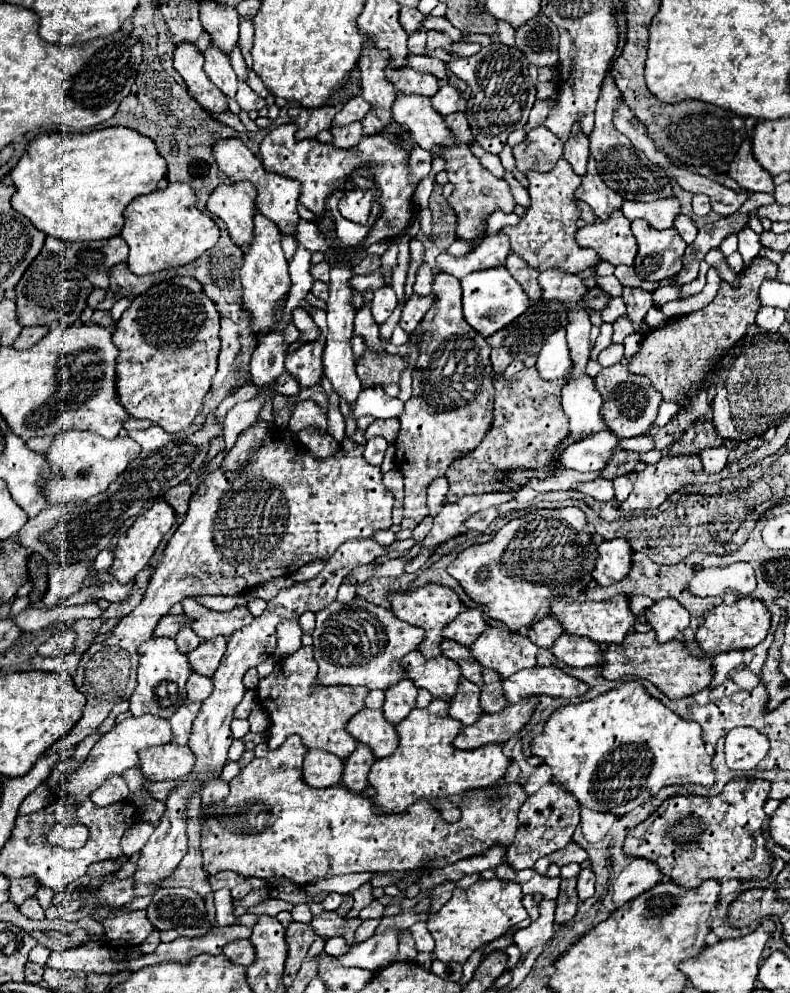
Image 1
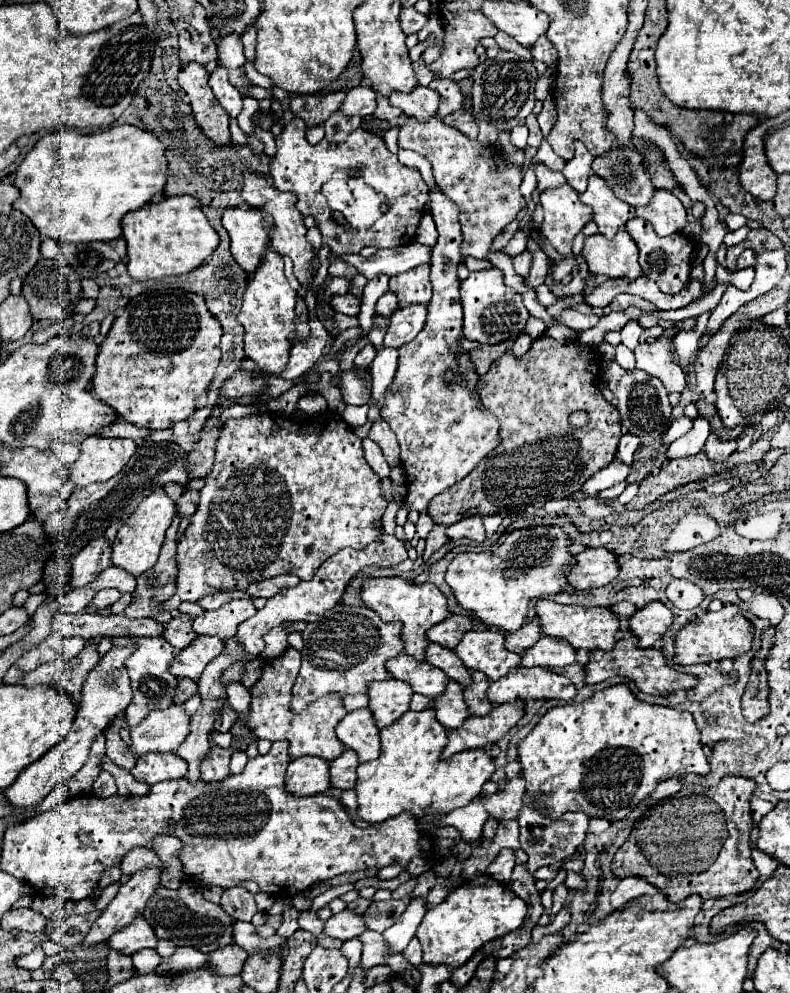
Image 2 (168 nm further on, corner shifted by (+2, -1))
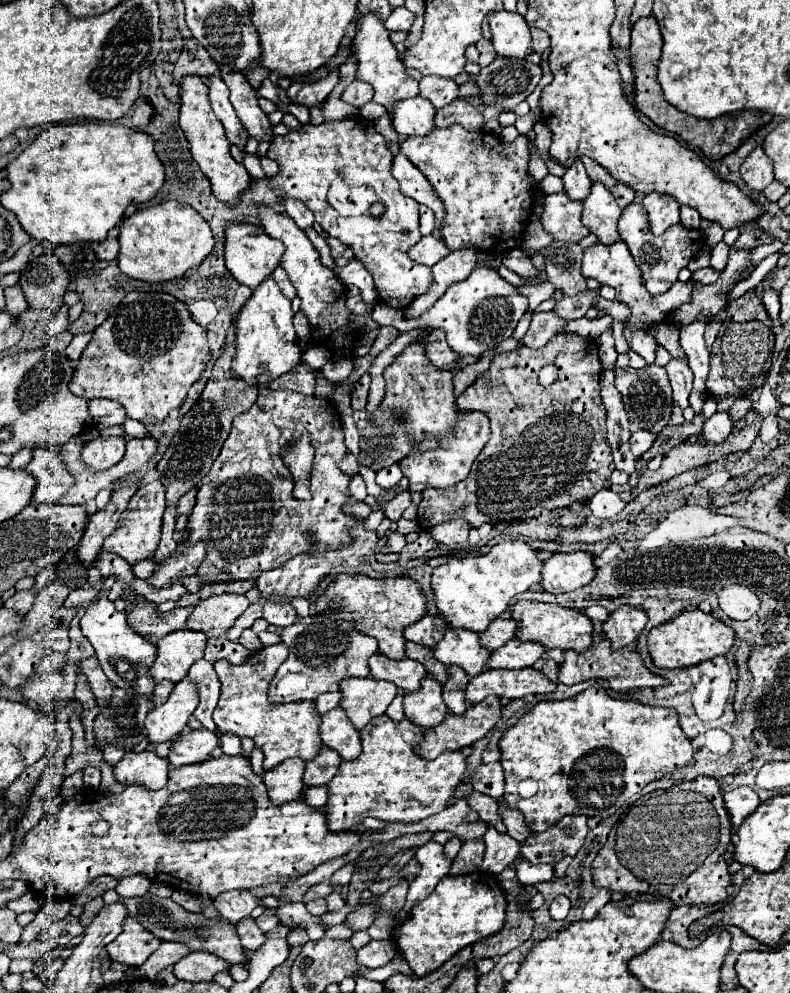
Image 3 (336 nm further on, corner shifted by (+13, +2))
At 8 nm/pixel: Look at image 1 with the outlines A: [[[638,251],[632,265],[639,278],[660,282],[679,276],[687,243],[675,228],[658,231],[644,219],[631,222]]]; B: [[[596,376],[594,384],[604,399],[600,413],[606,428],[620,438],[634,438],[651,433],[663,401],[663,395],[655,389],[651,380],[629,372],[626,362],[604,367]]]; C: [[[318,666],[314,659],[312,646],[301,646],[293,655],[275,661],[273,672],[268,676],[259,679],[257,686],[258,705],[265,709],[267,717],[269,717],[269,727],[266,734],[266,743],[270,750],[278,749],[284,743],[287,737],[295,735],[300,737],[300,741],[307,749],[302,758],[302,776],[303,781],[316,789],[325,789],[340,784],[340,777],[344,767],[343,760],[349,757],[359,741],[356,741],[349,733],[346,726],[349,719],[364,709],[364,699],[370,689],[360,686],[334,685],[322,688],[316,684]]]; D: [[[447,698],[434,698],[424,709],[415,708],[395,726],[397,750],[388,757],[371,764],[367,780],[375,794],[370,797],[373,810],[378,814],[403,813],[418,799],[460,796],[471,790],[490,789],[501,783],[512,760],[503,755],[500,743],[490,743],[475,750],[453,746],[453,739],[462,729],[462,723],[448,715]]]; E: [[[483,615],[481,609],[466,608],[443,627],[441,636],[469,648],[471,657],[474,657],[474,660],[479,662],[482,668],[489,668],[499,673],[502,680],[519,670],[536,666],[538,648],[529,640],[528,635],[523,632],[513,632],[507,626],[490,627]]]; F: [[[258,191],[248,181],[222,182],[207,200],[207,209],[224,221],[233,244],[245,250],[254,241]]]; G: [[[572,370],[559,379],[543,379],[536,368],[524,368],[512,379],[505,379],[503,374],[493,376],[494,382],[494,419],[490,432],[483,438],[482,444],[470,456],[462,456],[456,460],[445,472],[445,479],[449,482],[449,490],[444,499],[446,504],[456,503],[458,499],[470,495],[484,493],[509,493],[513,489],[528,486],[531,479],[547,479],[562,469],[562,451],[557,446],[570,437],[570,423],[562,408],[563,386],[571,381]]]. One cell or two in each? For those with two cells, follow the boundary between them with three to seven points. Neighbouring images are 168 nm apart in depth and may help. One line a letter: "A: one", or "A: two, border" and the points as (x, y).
A: one
B: one
C: two, border (307, 750), (327, 750), (342, 760)
D: one
E: two, border (487, 625), (477, 636), (468, 647)
F: one
G: one

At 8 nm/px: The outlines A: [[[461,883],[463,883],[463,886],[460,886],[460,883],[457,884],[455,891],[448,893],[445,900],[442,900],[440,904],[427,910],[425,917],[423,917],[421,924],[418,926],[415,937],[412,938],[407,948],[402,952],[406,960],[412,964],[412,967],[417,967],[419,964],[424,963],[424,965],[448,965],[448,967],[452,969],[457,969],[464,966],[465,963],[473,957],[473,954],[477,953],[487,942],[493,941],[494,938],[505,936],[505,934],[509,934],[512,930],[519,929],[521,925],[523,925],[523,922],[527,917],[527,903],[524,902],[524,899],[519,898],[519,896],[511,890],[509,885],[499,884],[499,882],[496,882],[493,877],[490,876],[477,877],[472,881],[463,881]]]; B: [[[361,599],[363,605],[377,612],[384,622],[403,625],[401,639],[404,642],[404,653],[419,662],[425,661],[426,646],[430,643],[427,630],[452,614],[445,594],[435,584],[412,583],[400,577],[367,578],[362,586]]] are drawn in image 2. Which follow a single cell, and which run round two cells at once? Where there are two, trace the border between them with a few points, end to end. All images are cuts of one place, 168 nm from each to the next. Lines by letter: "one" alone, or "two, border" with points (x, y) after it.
A: two, border (416, 935), (421, 947), (422, 962)
B: one

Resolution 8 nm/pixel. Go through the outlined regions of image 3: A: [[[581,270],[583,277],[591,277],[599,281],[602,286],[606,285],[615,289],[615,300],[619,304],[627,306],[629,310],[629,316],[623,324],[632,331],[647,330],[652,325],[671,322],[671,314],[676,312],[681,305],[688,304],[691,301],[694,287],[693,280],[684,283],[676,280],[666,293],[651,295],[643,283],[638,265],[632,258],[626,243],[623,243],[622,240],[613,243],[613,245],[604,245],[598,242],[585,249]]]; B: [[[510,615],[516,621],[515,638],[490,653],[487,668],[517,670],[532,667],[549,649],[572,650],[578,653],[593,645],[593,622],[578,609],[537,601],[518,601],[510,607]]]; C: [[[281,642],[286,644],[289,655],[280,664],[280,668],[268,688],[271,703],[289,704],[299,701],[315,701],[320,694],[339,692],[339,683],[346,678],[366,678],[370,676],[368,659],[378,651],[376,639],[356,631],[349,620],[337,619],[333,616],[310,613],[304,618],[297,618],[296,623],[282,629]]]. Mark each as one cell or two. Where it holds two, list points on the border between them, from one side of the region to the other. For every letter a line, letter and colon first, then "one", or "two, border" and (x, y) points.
A: one
B: two, border (515, 638), (538, 642), (546, 650)
C: one

